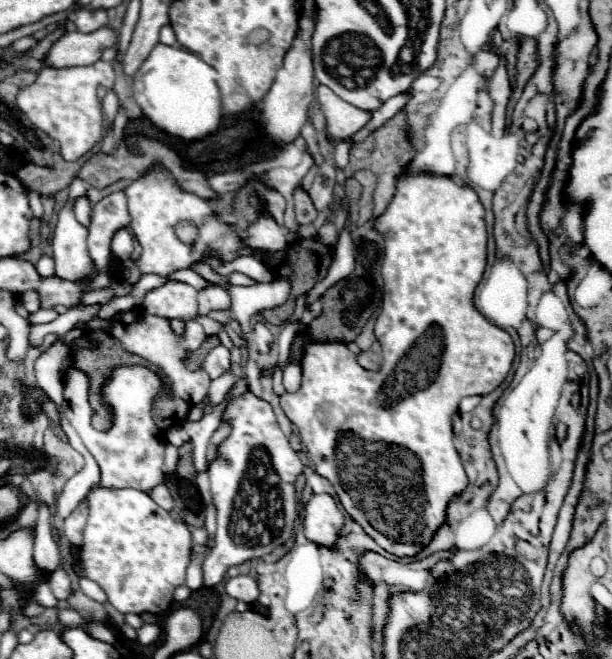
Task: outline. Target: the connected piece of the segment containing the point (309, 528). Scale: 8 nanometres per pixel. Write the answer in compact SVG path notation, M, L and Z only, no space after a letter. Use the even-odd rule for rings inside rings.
M313 496L305 506L305 536L317 546L335 550L345 524L345 514L337 502L327 496Z

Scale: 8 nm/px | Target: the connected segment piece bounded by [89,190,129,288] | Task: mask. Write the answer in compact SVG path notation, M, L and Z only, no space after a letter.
M121 190L113 192L93 206L89 224L89 254L99 274L97 278L91 280L91 288L103 288L111 284L113 278L109 276L109 262L111 262L109 244L113 234L127 226L129 226L129 212L125 192Z

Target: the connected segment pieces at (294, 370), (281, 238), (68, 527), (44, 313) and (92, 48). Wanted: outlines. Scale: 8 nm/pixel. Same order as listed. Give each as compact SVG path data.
M289 364L283 372L283 386L285 392L297 392L301 386L301 366L299 364Z
M261 216L261 220L251 224L247 228L245 236L247 236L247 244L251 248L277 252L277 250L283 250L287 246L285 228L275 224L275 220L271 220L269 216Z
M81 500L79 506L71 512L71 516L63 522L63 534L77 548L83 546L83 528L87 524L87 510L89 510L89 502L87 500Z
M41 308L39 312L35 312L35 314L29 316L29 322L31 322L31 324L47 324L47 322L55 320L57 316L59 316L59 314L57 314L55 310L45 310L45 308Z
M107 26L89 34L83 34L83 32L63 34L59 40L53 42L47 56L47 64L55 68L87 66L97 62L103 50L113 46L115 42L117 42L117 36Z

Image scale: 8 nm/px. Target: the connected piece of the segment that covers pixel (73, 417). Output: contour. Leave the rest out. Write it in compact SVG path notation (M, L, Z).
M117 366L102 388L101 395L111 408L111 426L99 432L91 426L85 408L89 408L87 394L83 396L83 372L69 370L63 388L63 408L71 426L81 436L83 444L97 460L101 470L101 480L97 488L137 488L149 494L155 486L163 484L163 456L165 456L165 434L155 426L151 418L151 408L155 398L165 390L165 380L147 366Z

